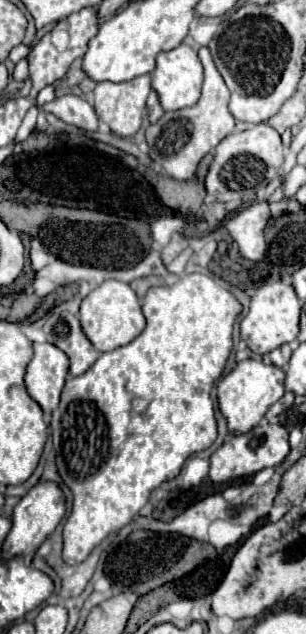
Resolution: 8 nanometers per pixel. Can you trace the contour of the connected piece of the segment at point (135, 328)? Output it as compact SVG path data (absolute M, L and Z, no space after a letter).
M105 280L87 298L83 298L79 318L81 318L81 328L85 336L91 340L91 344L99 352L109 352L109 350L129 344L145 328L145 316L141 312L141 302L135 290L129 284L119 282L119 280Z

